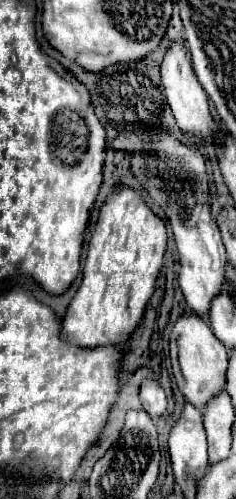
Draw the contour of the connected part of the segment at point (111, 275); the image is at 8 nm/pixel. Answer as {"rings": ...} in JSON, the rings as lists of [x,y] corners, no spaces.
{"rings":[[[119,187],[99,211],[89,241],[83,281],[63,317],[63,335],[79,347],[125,345],[137,329],[145,305],[153,295],[155,279],[167,247],[167,227],[145,203],[137,189]]]}

